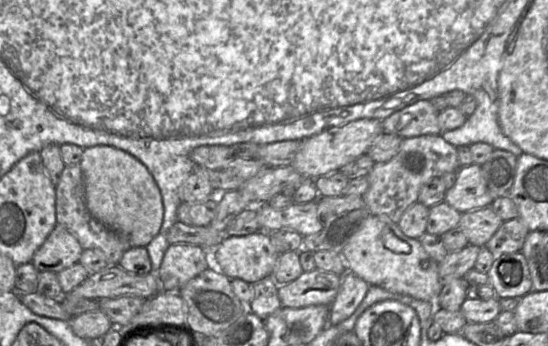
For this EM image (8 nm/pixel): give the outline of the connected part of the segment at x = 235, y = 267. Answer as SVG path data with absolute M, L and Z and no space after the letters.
M258 231L246 236L225 236L215 248L215 258L218 269L229 279L241 279L254 284L266 277L272 276L279 252L271 241L271 236L265 231Z

